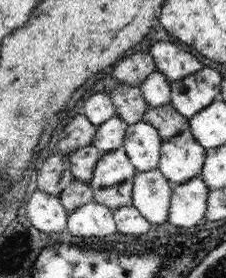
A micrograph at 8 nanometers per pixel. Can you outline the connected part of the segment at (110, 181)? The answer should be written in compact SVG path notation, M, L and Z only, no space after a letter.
M122 147L118 150L102 152L96 162L90 185L93 189L118 186L122 182L133 180L136 171Z

